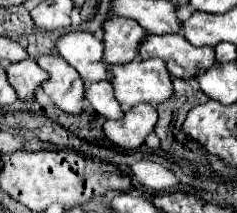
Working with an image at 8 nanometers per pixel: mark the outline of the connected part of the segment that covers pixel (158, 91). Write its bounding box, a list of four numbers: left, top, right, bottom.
[110,59,174,111]

